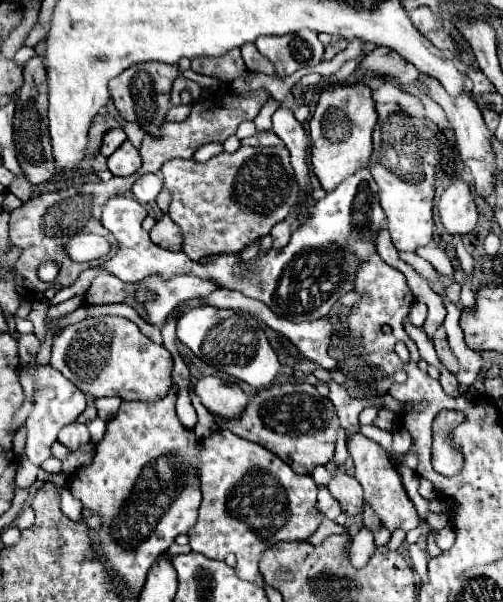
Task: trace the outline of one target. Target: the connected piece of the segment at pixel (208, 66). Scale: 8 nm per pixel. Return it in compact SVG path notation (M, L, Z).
M234 48L218 58L194 58L192 70L206 76L218 76L226 82L232 82L236 76L246 74L246 64L240 56L240 48Z

